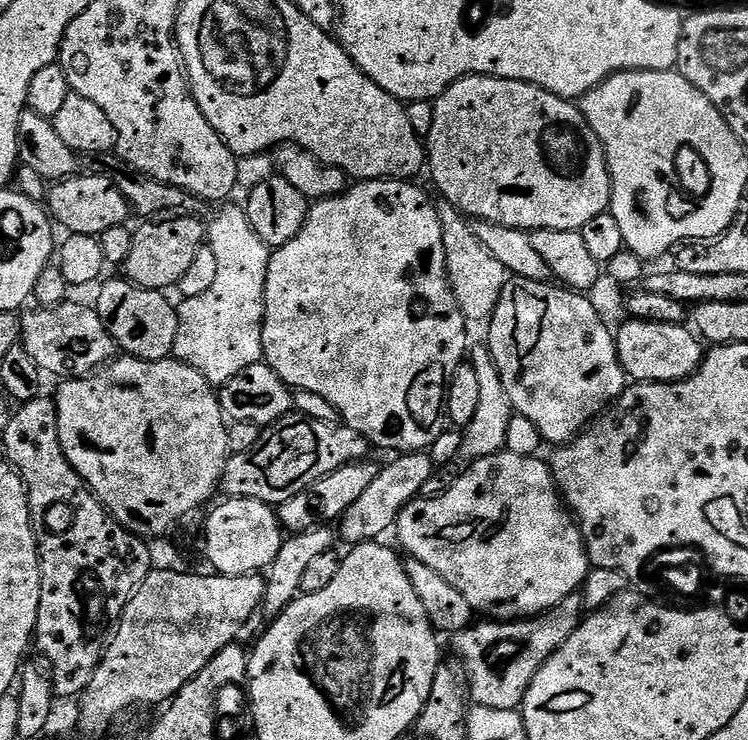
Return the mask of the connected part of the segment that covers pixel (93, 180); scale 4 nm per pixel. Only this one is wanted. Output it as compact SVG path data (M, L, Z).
M77 174L67 180L55 181L49 188L52 189L48 192L47 211L59 227L61 224L65 228L65 233L98 238L114 226L129 223L128 202L109 175Z

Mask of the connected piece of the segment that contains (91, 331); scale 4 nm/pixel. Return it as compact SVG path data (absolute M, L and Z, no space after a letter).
M63 302L56 307L37 307L37 312L25 311L20 316L20 340L22 347L38 362L41 373L49 377L60 376L61 381L83 380L91 376L97 370L105 367L117 355L118 349L114 338L106 330L102 318L97 314L95 307L84 304L72 304Z

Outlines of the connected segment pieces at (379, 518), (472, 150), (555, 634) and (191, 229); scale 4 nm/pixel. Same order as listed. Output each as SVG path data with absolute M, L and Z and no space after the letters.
M427 451L410 452L397 455L396 460L392 460L387 465L381 467L378 478L370 482L370 487L358 497L358 502L350 506L338 521L338 536L351 542L370 544L381 539L383 532L391 533L400 511L404 509L412 500L420 496L422 486L430 482L434 471L431 455Z
M466 76L462 80L456 80L451 84L446 91L440 96L440 99L435 101L436 109L434 110L434 126L430 126L430 134L426 137L426 168L430 173L432 171L432 180L436 183L436 188L441 193L439 194L443 199L451 202L454 207L463 212L465 217L472 220L489 220L495 224L501 224L507 228L519 228L521 230L535 230L538 228L545 228L546 230L570 230L571 232L578 232L581 228L586 226L586 222L591 222L593 218L598 218L598 214L609 211L612 207L612 179L610 178L610 170L606 162L606 154L602 142L598 138L598 134L594 134L594 130L586 122L583 112L573 101L564 100L560 96L550 94L546 90L542 90L533 84L527 84L521 80L499 80L497 76Z
M580 594L567 596L558 606L548 609L547 612L531 618L521 618L507 622L476 622L470 628L463 628L451 637L452 648L464 667L463 679L466 681L466 692L473 705L490 710L517 710L523 705L526 698L526 690L530 682L534 682L534 674L546 662L546 658L553 656L574 634L574 630L580 625L585 615L584 597Z
M176 214L171 218L156 218L144 222L132 233L130 258L122 266L122 272L127 279L139 288L149 288L155 292L175 289L180 283L182 274L194 262L198 250L206 244L206 224L195 215Z

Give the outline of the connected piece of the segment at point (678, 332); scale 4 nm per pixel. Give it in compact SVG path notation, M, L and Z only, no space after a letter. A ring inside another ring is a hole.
M631 318L625 321L614 332L616 353L624 368L625 377L636 382L672 384L676 380L687 380L698 371L700 362L706 355L706 348L701 337L691 327L684 324L642 322Z

